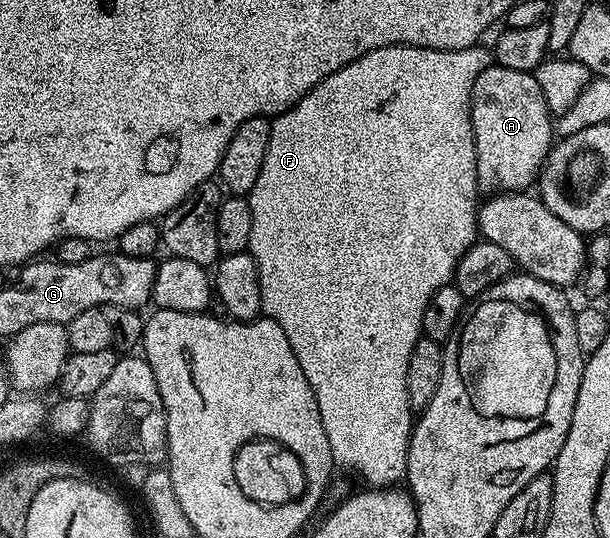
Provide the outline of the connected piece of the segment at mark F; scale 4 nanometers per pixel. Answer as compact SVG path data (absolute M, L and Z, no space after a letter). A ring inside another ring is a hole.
M477 43L470 46L469 49L446 51L445 49L423 49L417 45L391 45L390 47L370 51L358 59L354 59L346 67L334 71L334 75L322 79L322 83L315 85L294 107L290 107L284 113L277 113L275 117L271 118L272 130L270 131L270 143L266 147L266 159L262 159L262 171L258 171L258 179L254 179L254 187L251 193L247 194L250 203L250 215L254 219L254 227L250 227L250 243L247 252L251 253L252 258L255 259L260 272L260 290L262 291L260 308L263 316L276 321L278 327L282 327L282 331L286 331L286 339L290 339L290 347L318 399L318 415L322 415L322 427L326 427L326 439L330 439L333 462L337 466L345 465L346 468L353 469L354 472L361 473L364 477L369 477L372 483L400 483L405 480L408 472L408 439L412 435L414 424L414 410L408 401L408 392L406 391L406 363L410 363L410 351L414 351L414 347L419 343L424 332L424 312L434 295L434 291L438 291L438 287L449 284L455 278L456 264L460 262L460 256L473 245L478 237L476 228L478 182L476 179L476 144L474 143L474 131L472 130L472 88L478 79L478 75L482 75L482 71L493 64L494 61L493 50L491 48L483 49L482 46L483 44ZM340 245L357 245L360 248L356 257L358 260L364 261L365 271L372 276L372 289L336 289L344 281L343 275L336 270L340 265Z

